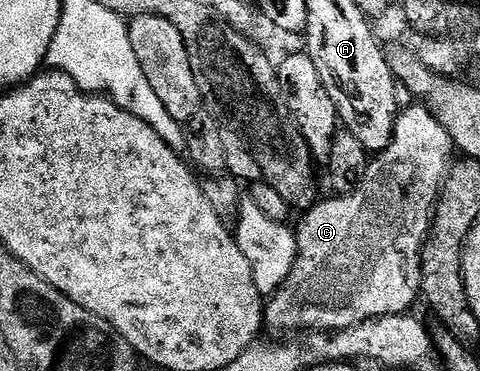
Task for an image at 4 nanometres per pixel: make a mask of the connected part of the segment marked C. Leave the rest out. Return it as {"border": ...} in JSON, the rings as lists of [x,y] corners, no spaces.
{"border":[[[416,106],[420,108],[408,108],[399,113],[396,118],[396,125],[394,126],[394,134],[392,135],[392,141],[388,143],[386,147],[384,147],[384,151],[379,153],[369,163],[368,169],[366,170],[366,178],[362,183],[360,183],[360,187],[356,189],[356,191],[351,192],[348,196],[336,196],[335,198],[331,198],[332,200],[328,200],[325,202],[318,202],[315,204],[313,208],[307,209],[303,213],[304,216],[300,220],[300,225],[295,225],[294,231],[296,234],[296,261],[294,262],[294,266],[290,270],[290,274],[286,278],[286,282],[280,287],[279,290],[273,295],[266,304],[264,309],[264,323],[270,329],[272,328],[312,328],[308,330],[315,330],[320,334],[331,334],[334,332],[345,332],[348,328],[357,327],[359,324],[365,324],[367,320],[380,320],[383,316],[403,316],[405,313],[409,311],[408,308],[411,306],[415,300],[418,300],[420,296],[420,279],[422,278],[422,254],[424,253],[424,244],[428,240],[428,231],[432,229],[432,218],[436,215],[436,203],[440,200],[440,189],[444,187],[444,179],[448,177],[448,171],[451,170],[454,163],[454,145],[452,139],[450,138],[450,134],[446,131],[446,129],[442,126],[440,122],[438,122],[435,114],[433,114],[426,106]]]}

